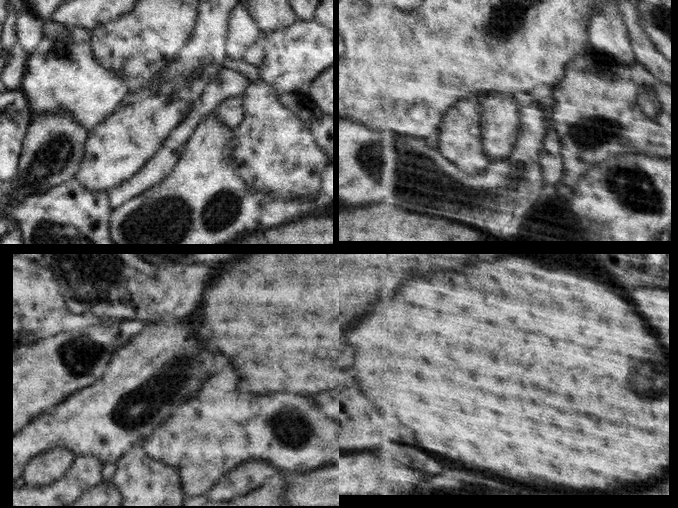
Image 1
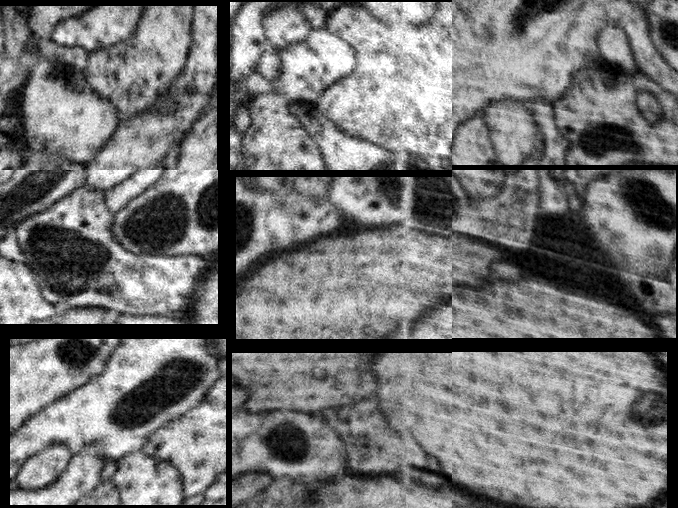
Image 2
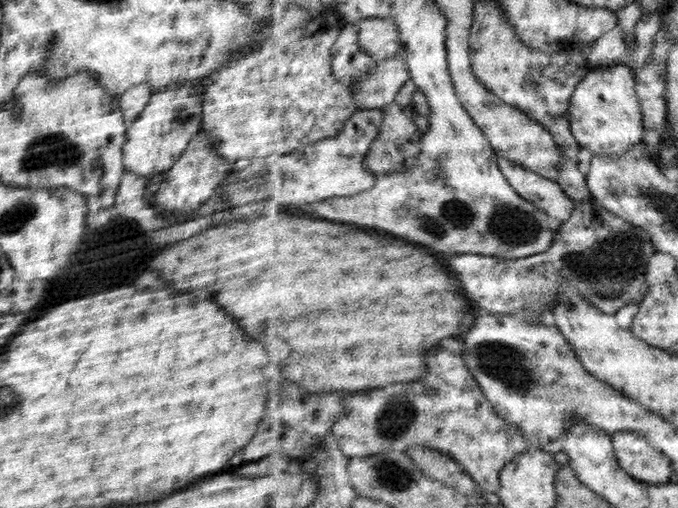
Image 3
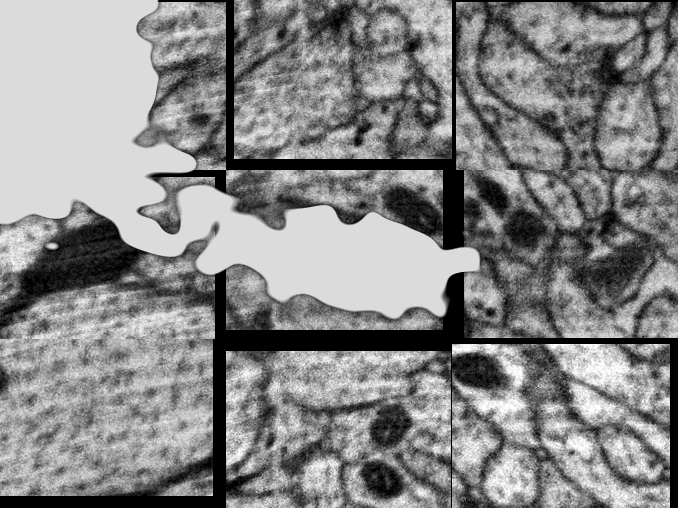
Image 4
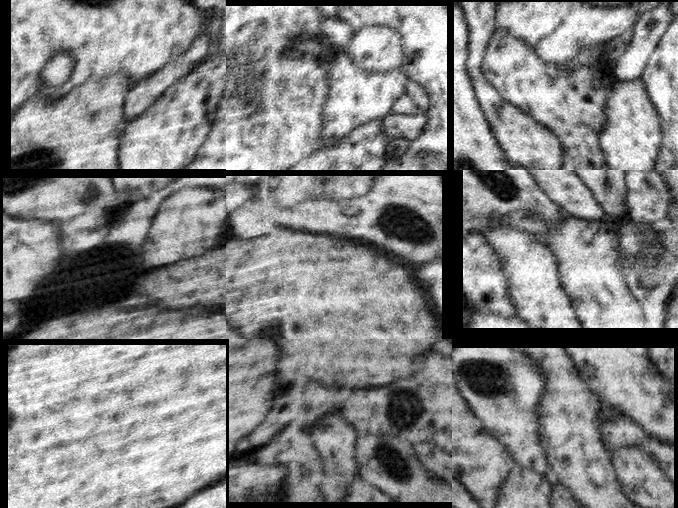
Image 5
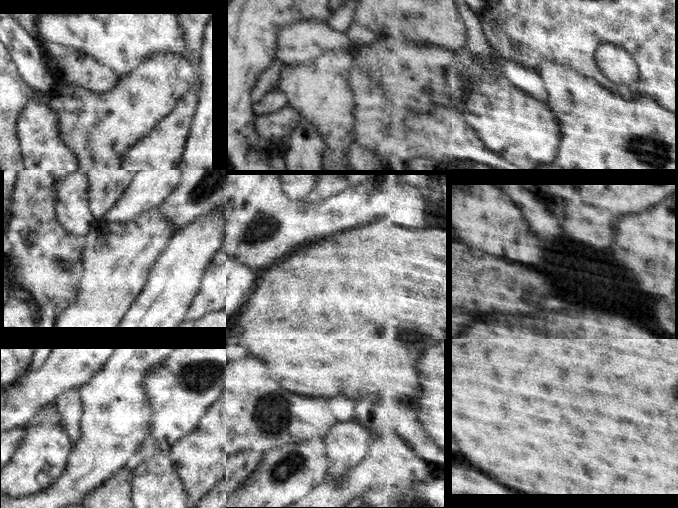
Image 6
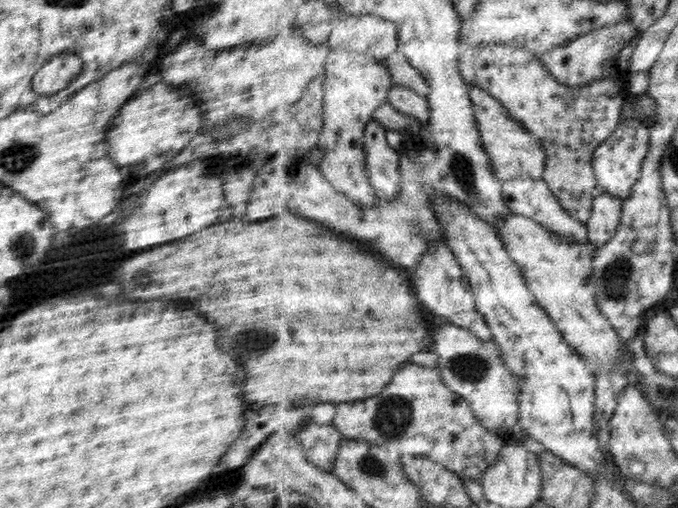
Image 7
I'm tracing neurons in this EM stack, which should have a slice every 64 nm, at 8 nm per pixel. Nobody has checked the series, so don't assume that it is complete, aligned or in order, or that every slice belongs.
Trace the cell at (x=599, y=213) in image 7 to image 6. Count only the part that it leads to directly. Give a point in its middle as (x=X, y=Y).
(x=70, y=194)

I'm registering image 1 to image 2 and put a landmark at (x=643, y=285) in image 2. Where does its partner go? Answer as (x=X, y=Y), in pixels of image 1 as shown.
(x=626, y=262)

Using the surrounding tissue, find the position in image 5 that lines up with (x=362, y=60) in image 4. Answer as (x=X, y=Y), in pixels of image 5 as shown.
(x=347, y=75)

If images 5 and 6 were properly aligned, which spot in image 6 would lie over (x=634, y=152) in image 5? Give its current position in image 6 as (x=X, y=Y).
(x=49, y=163)

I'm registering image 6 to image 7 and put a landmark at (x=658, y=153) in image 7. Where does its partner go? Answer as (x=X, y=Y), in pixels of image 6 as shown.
(x=9, y=169)

